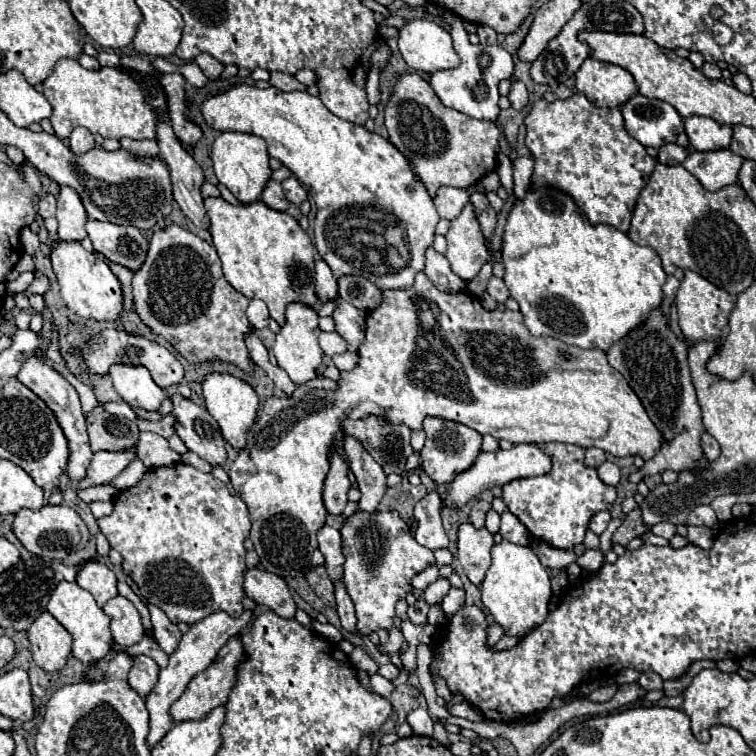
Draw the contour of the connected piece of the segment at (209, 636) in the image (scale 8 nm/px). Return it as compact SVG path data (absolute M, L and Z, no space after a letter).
M244 610L240 618L232 618L224 612L216 612L210 614L208 618L196 622L194 626L190 626L190 630L182 636L178 648L174 650L174 654L170 656L170 662L164 670L160 670L160 678L156 682L156 686L152 688L152 692L146 696L146 708L150 712L150 732L146 736L146 744L152 748L156 742L160 742L160 738L170 730L172 726L172 716L168 714L170 706L182 696L182 692L186 690L186 684L202 670L206 670L212 660L216 658L218 650L230 640L234 638L244 626L248 626L248 622L252 620L252 612Z

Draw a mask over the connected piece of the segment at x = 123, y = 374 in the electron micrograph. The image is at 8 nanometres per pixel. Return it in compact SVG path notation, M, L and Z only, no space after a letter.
M116 364L110 370L110 378L116 392L132 408L158 410L162 400L166 398L166 392L152 380L150 372L144 366Z

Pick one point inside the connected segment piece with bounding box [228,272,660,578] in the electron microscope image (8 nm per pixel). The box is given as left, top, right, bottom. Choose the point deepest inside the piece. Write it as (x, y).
(427, 353)

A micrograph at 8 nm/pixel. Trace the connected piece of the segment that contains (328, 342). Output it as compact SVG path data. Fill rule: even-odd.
M334 330L334 332L322 332L318 340L320 340L320 348L322 348L324 354L328 354L328 356L346 352L346 340L344 340L336 330Z

